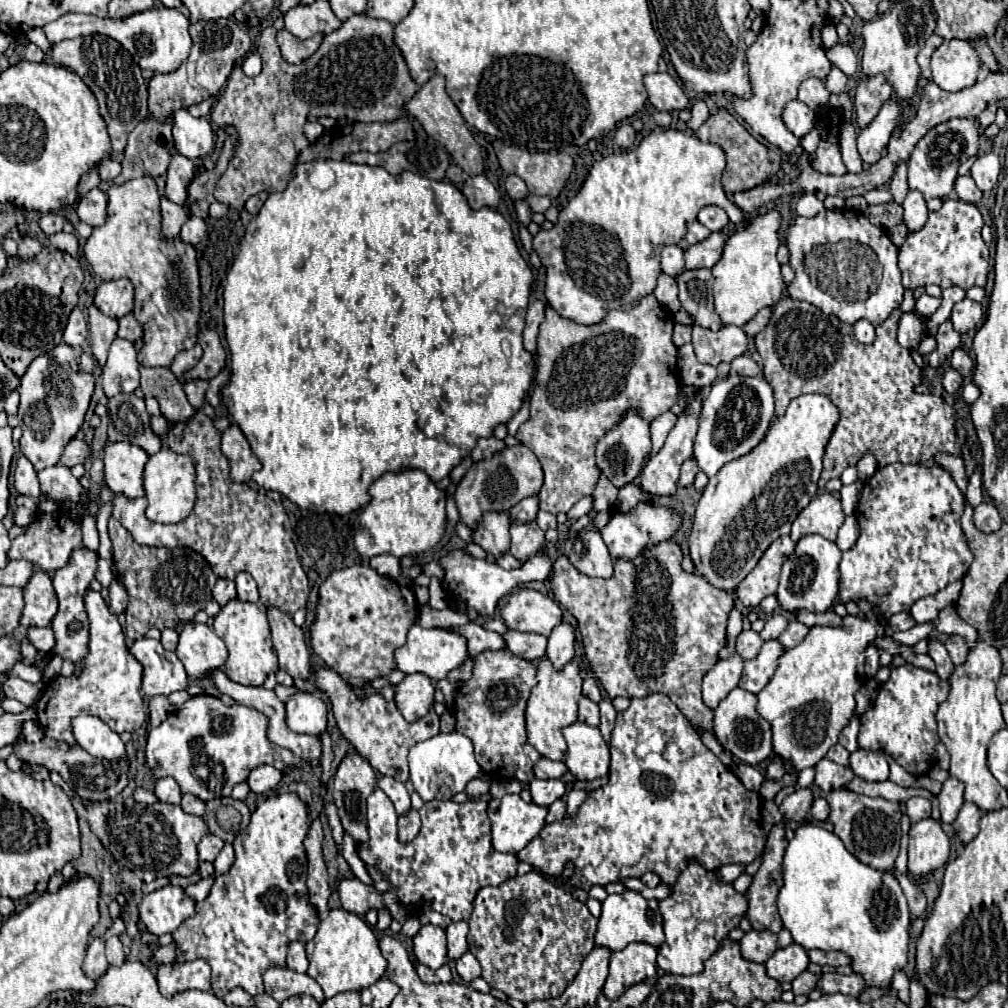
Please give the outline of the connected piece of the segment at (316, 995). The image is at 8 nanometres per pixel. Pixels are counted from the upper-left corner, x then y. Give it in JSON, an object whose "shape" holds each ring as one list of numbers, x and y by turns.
{"shape":[[273,967,265,971,263,981,265,981,265,993,279,1003,293,995,311,995,317,1003,325,1001,319,983,307,973,289,971,287,967]]}

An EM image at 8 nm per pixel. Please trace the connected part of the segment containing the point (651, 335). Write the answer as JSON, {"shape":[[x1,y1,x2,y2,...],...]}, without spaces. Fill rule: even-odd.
{"shape":[[647,295,629,311,609,311,605,321,595,325,579,325,561,317,551,305,545,305,545,321,537,335,537,375,529,395,531,417,519,427,517,439,527,445,545,471,545,481,539,491,539,509,553,515,567,513,581,497,591,495,601,477,595,465,595,445,599,439,627,413,637,413,645,421,653,421,677,403,681,389,677,371,677,347,673,345,673,313,661,307,655,295]]}

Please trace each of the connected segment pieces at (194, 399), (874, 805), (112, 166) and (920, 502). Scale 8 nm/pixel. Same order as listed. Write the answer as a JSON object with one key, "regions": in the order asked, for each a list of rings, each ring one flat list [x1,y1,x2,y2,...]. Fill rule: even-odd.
{"regions":[[[195,379,195,381,189,381,183,385,183,391,187,395,187,401,199,409,203,403,205,403,205,391,209,387,209,381,203,381,203,379]],[[849,789,831,791,825,799,831,809,827,821,833,823,833,833,843,841,847,851,873,869,881,869,881,871,893,869,901,841,899,805,893,801,885,801,883,797,867,797,853,793]],[[105,159,99,165,99,173,101,173,101,179,113,179,121,173,121,163,113,161,113,159]],[[900,462,879,467,875,475,869,481,865,481,861,491,861,503,855,511,855,519,857,523,861,523,859,539,855,547,843,553,841,559,841,603,857,603,865,599,871,603,871,607,879,611,881,617,889,619,895,613,909,611,917,599,933,595,939,589,945,589,949,583,961,579,973,561,973,553,969,551,959,525,963,509,965,499,957,491,953,477,943,467,933,465,928,468,920,464]]]}

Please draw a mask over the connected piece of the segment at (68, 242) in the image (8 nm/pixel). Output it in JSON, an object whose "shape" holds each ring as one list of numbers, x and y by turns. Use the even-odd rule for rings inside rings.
{"shape":[[55,233,55,235,49,235,49,243,73,257,77,257,79,253,79,239,75,235,69,235,69,233]]}

